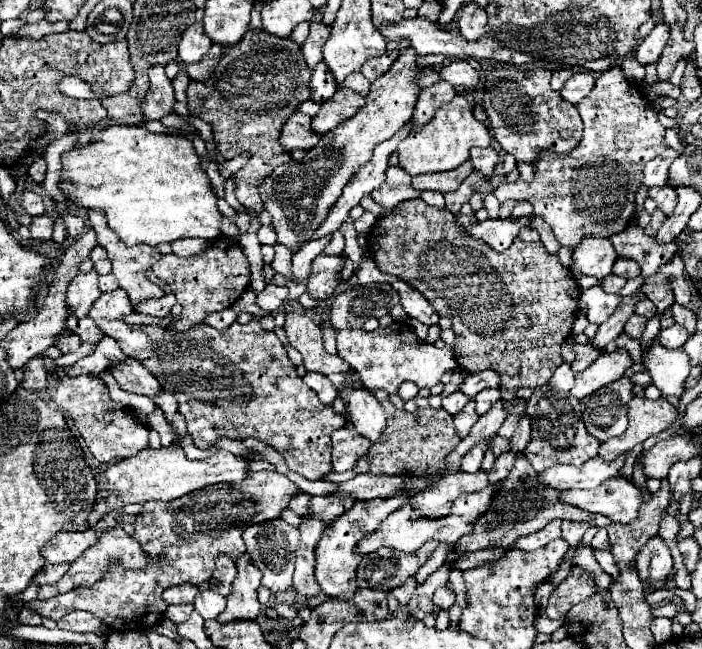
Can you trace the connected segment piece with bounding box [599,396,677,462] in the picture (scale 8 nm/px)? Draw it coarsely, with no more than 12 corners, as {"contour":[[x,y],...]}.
{"contour":[[633,396],[625,434],[601,444],[599,456],[615,460],[677,420],[665,398]]}

